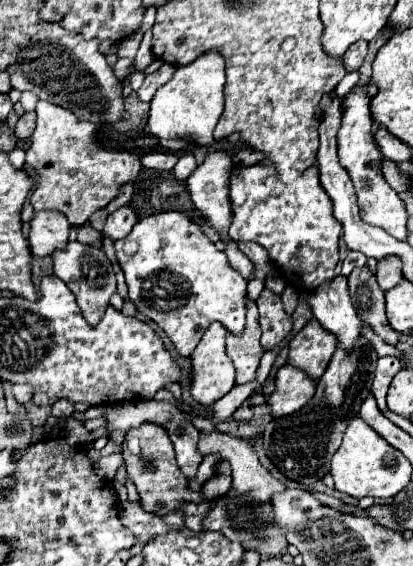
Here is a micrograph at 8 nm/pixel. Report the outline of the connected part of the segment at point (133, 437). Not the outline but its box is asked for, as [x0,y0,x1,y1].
[122,424,202,514]

